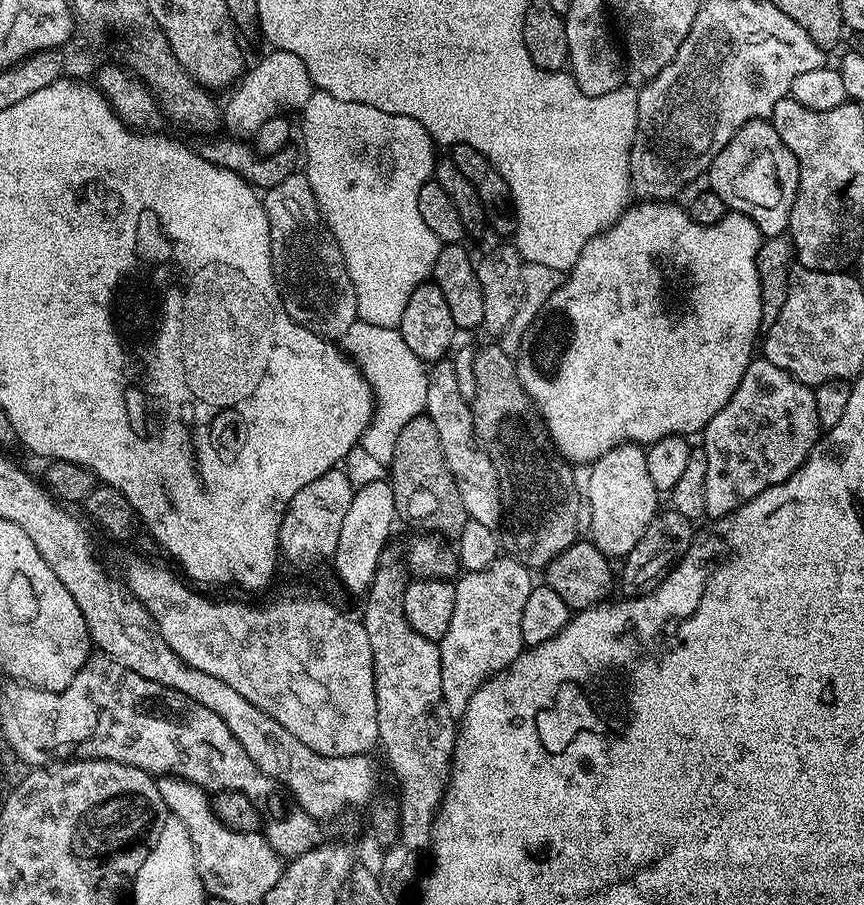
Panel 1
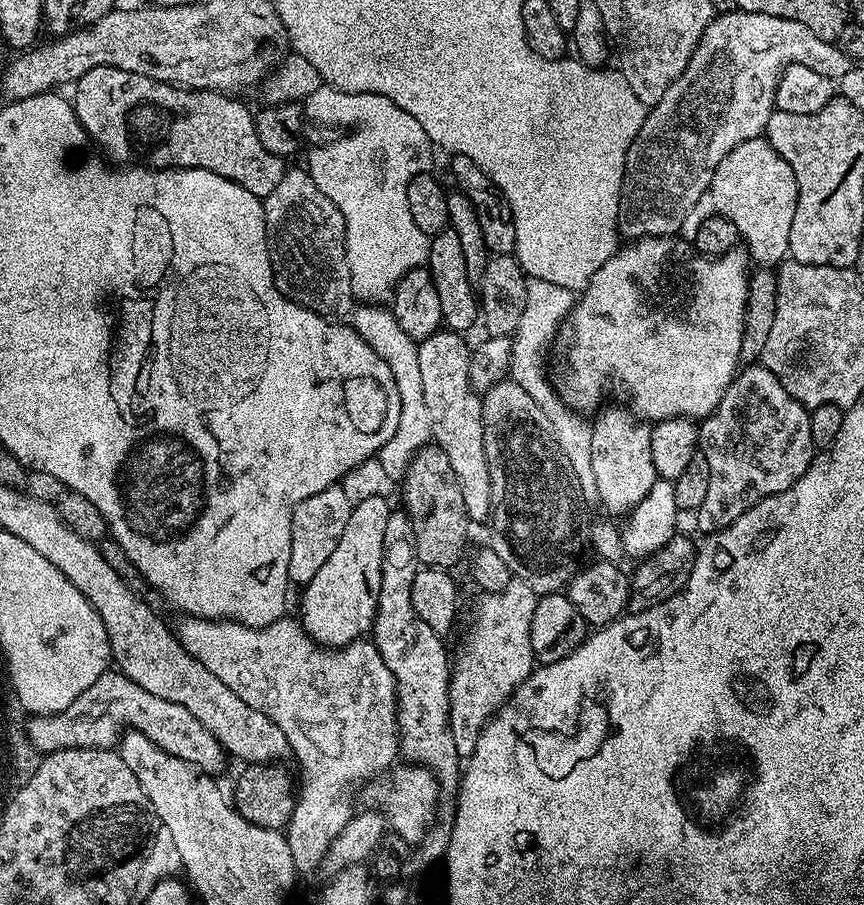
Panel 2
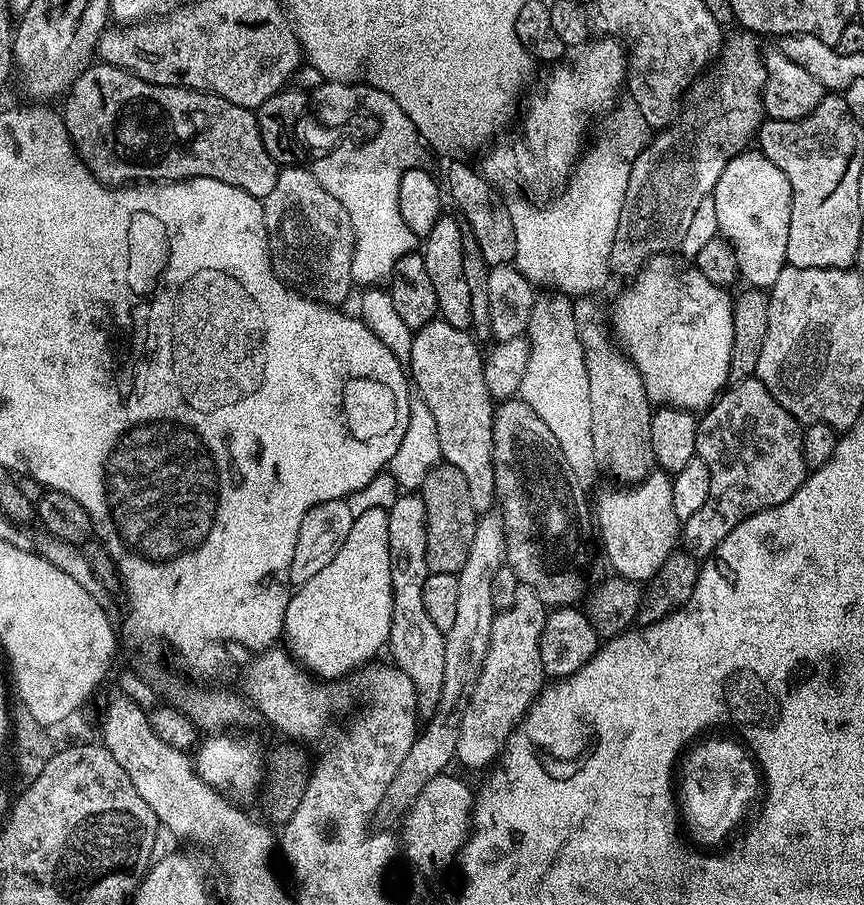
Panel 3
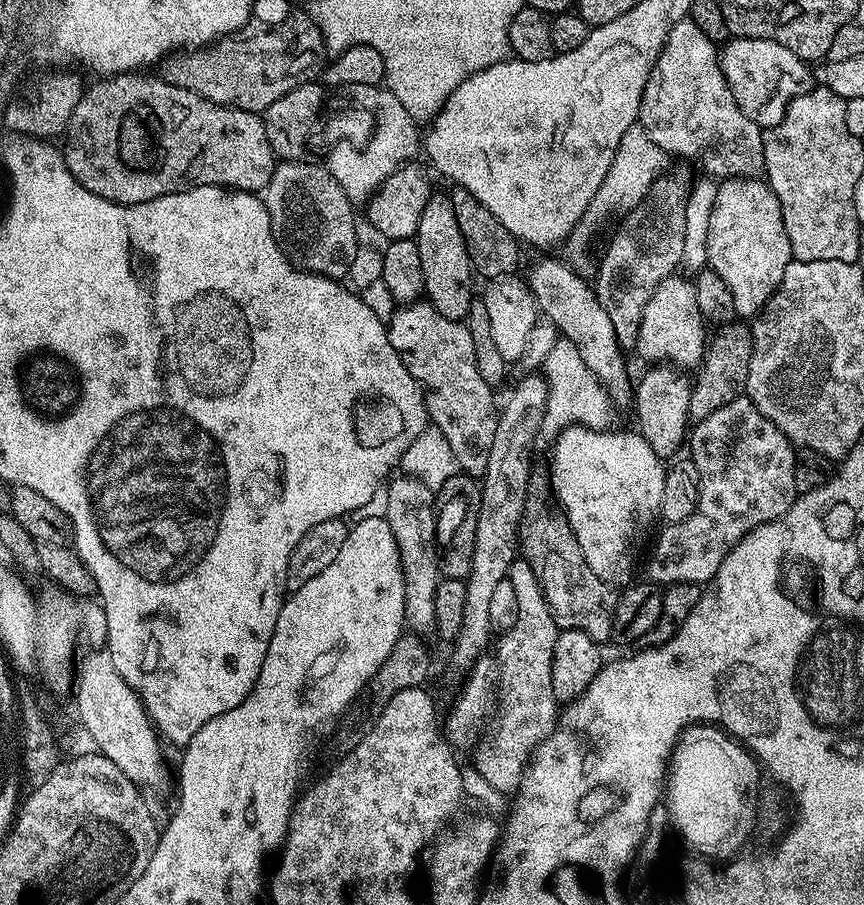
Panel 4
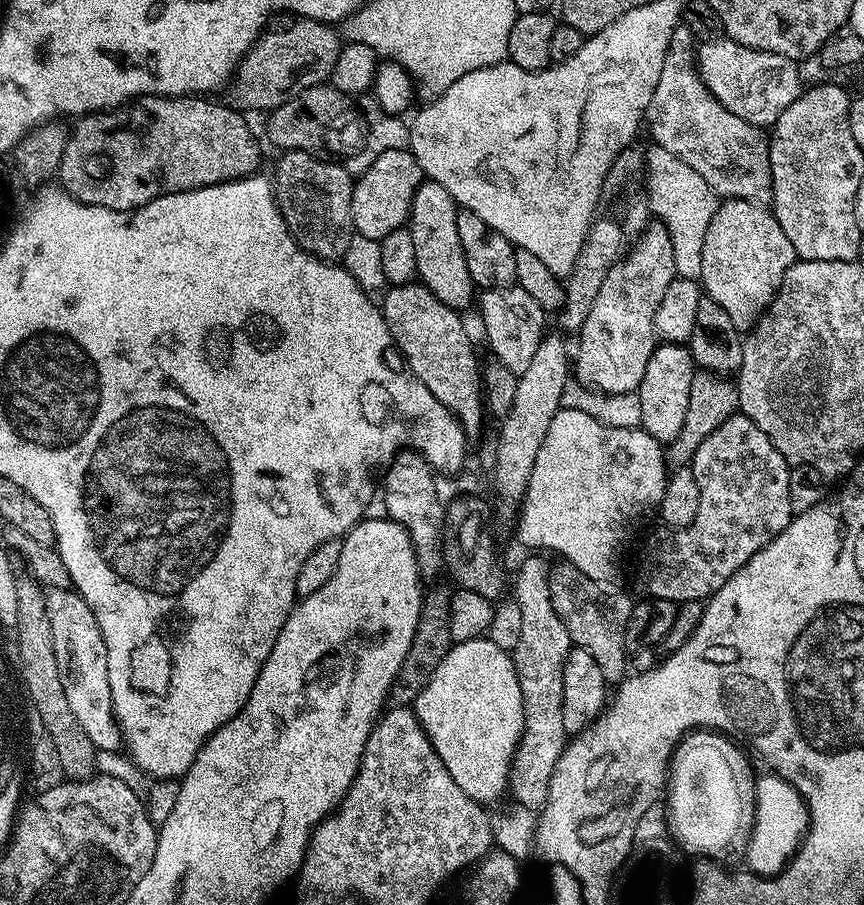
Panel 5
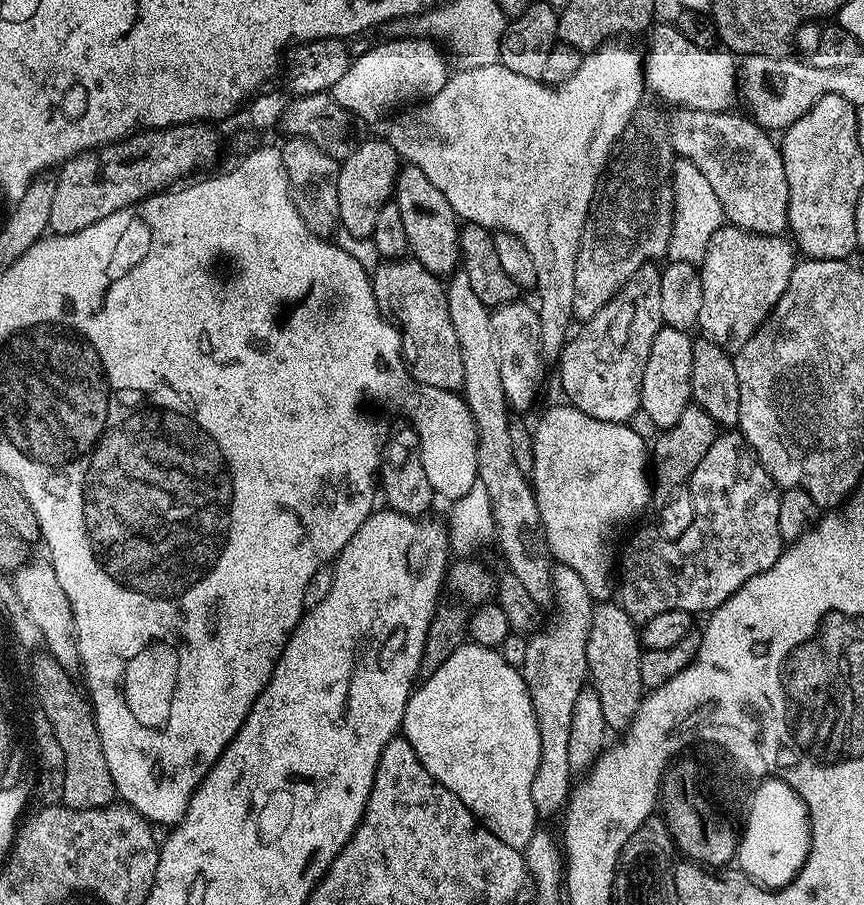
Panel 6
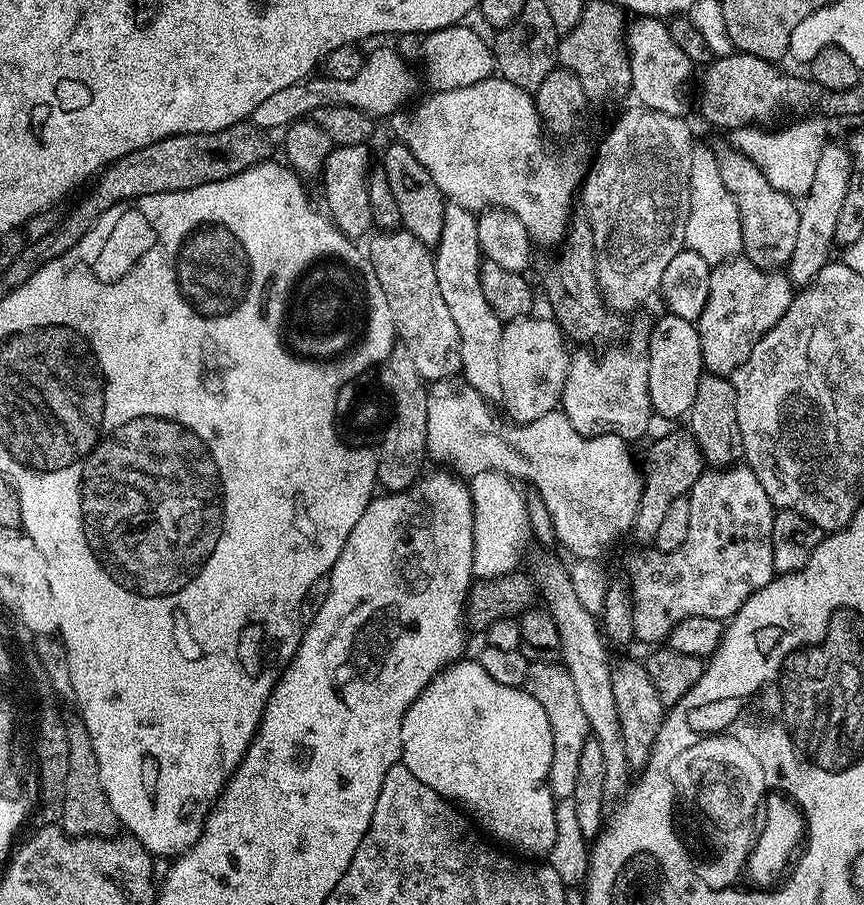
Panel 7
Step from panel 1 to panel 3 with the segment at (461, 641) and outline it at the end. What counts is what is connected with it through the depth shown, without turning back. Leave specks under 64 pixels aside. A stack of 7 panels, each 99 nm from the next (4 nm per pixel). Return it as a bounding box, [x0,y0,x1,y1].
[456,583,549,768]

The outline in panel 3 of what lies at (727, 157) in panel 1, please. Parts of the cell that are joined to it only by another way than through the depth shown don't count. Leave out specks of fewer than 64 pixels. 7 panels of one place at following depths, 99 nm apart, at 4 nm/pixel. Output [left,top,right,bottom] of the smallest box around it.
[712,150,792,290]

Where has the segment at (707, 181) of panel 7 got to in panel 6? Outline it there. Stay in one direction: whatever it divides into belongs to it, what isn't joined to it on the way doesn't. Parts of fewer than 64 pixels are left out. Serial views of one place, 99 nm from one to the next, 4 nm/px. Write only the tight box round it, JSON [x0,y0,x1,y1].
[667,159,725,266]

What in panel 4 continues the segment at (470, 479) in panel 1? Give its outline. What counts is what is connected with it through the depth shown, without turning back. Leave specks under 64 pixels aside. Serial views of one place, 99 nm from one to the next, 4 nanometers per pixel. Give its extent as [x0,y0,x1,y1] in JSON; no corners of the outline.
[387,302,498,478]

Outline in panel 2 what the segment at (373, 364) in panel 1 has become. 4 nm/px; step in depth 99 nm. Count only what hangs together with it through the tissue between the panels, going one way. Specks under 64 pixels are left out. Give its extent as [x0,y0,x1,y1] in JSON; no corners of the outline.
[350,305,432,482]

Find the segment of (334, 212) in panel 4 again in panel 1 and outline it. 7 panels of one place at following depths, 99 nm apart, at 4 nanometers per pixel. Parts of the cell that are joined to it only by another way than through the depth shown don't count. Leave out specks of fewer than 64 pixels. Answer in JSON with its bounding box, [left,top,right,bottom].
[262,174,358,341]

